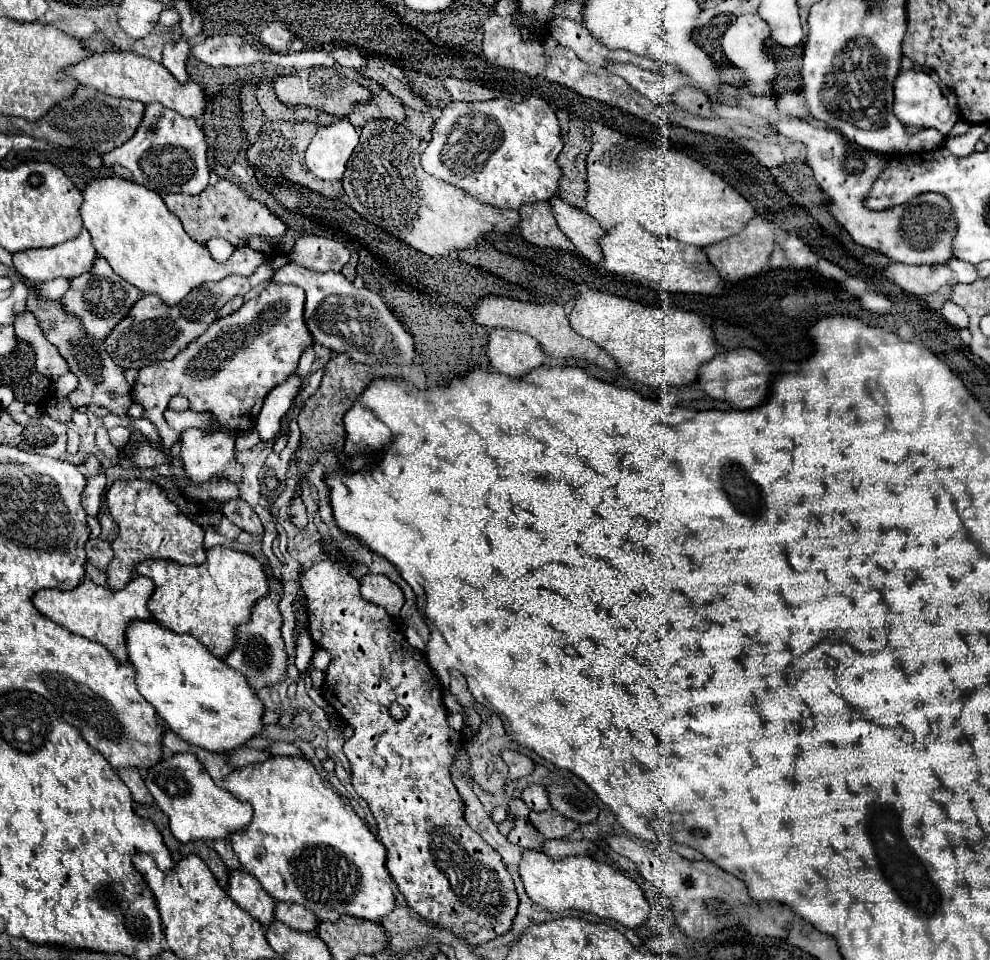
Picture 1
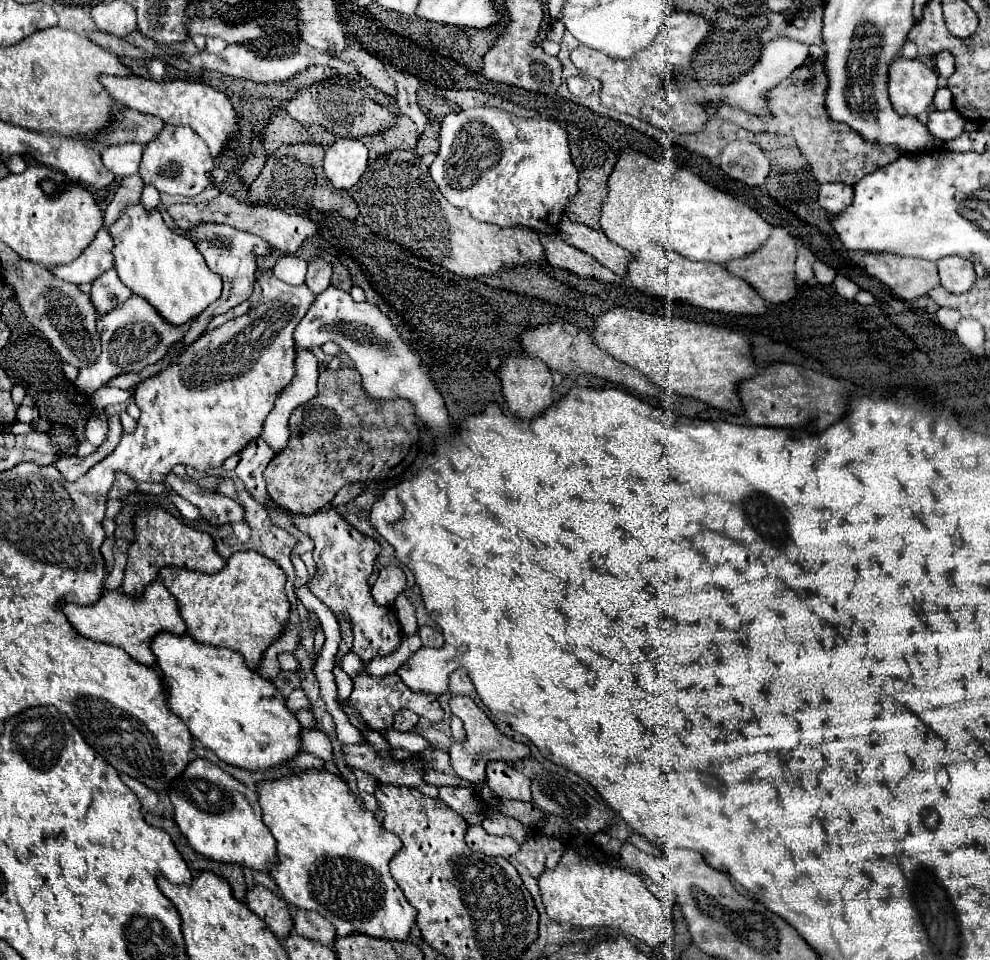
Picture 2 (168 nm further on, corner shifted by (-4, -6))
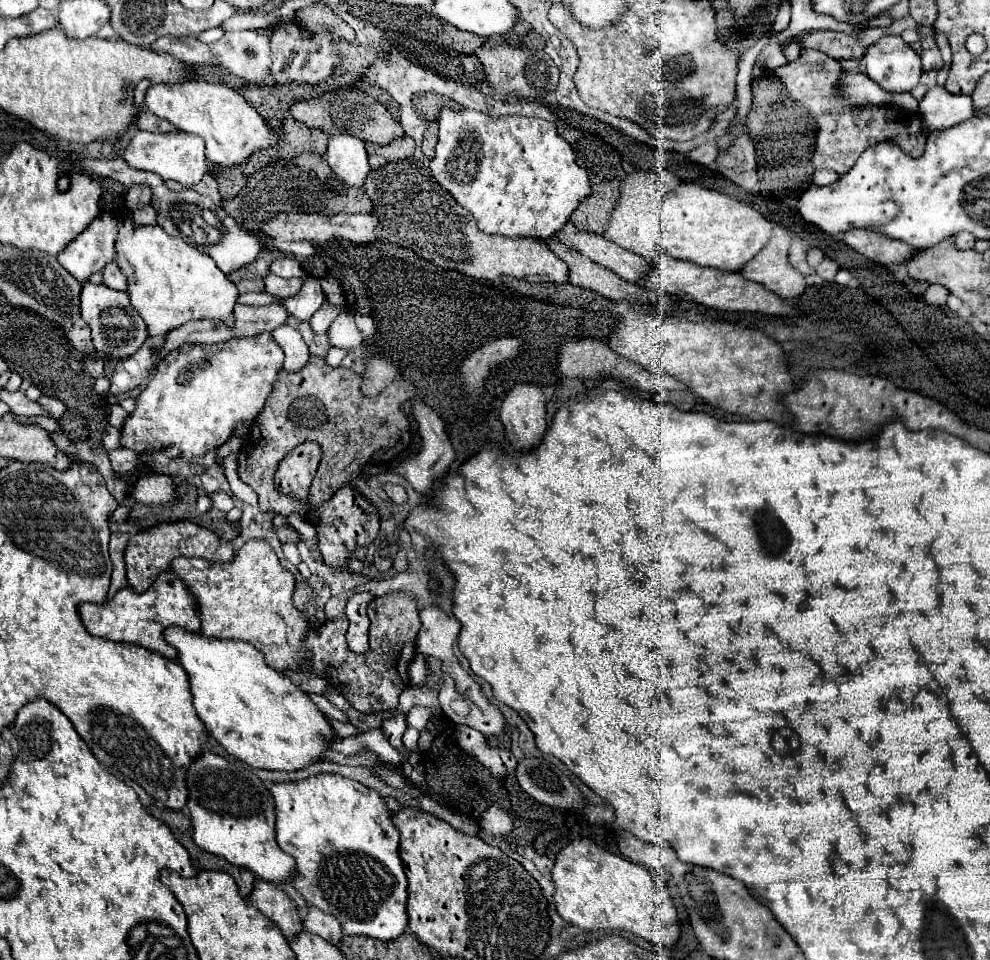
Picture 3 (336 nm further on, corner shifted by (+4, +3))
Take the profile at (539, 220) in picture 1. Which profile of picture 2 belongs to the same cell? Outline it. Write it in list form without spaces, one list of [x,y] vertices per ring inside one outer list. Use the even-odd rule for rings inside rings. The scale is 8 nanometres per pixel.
[[[540,232],[540,242],[544,246],[546,252],[546,260],[552,266],[576,272],[578,276],[594,276],[598,280],[604,282],[612,282],[612,284],[622,284],[622,278],[618,278],[614,272],[610,272],[608,268],[600,266],[592,256],[588,256],[586,252],[580,252],[576,246],[566,244],[560,234],[544,234]]]

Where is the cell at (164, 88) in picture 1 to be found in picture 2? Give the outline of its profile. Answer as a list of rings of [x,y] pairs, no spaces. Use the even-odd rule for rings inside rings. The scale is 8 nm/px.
[[[100,76],[100,84],[106,88],[112,100],[126,108],[134,108],[144,114],[158,116],[162,122],[168,124],[188,124],[210,148],[212,156],[218,156],[222,148],[234,138],[238,130],[238,116],[226,98],[226,94],[214,90],[212,86],[200,82],[184,82],[184,80],[170,80],[170,82],[154,82],[144,76]]]

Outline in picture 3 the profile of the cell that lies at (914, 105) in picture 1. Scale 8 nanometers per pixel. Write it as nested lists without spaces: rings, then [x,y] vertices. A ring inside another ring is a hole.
[[[884,35],[866,51],[868,77],[890,93],[912,91],[920,79],[922,63],[918,53],[900,35]]]

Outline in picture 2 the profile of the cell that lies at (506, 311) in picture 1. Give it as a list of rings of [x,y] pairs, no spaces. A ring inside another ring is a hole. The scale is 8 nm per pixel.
[[[552,322],[552,324],[540,324],[540,326],[530,326],[520,334],[520,346],[524,352],[532,358],[540,358],[550,366],[550,370],[558,370],[562,374],[594,374],[600,378],[606,378],[616,384],[628,386],[636,394],[658,394],[658,388],[648,382],[646,376],[642,376],[638,370],[630,368],[628,364],[612,358],[604,350],[600,350],[588,332],[576,328],[574,324],[568,322]]]

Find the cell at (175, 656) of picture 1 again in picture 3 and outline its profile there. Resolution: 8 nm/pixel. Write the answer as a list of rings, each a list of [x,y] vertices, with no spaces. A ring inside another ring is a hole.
[[[168,627],[168,629],[164,631],[164,637],[166,637],[166,641],[178,651],[178,661],[180,661],[180,665],[184,667],[184,671],[186,671],[188,677],[190,677],[190,689],[192,689],[192,695],[194,695],[194,707],[196,707],[196,711],[198,711],[198,717],[200,717],[200,719],[204,721],[204,725],[208,727],[210,735],[212,735],[230,755],[234,755],[234,757],[238,757],[240,761],[244,761],[244,763],[248,763],[248,765],[252,765],[252,767],[258,767],[258,769],[268,769],[268,771],[298,771],[298,769],[306,769],[306,767],[312,765],[312,763],[318,763],[318,761],[324,757],[324,753],[330,749],[330,743],[336,739],[336,731],[334,731],[334,727],[328,723],[328,717],[310,701],[310,697],[308,697],[298,685],[294,685],[284,673],[272,669],[272,667],[266,663],[264,655],[260,655],[260,651],[258,651],[252,643],[246,643],[246,641],[228,641],[228,639],[212,639],[212,637],[204,637],[204,635],[200,635],[200,633],[186,631],[186,629],[182,629],[182,627]]]

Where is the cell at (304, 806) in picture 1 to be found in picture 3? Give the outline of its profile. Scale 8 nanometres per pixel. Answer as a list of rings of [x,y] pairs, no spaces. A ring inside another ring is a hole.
[[[314,775],[314,777],[298,781],[298,783],[274,783],[270,787],[270,791],[272,791],[274,801],[276,801],[276,817],[278,817],[276,839],[278,839],[280,849],[284,849],[288,855],[292,855],[298,863],[298,873],[296,873],[292,883],[302,893],[302,897],[310,905],[318,907],[320,911],[334,915],[342,923],[344,935],[366,935],[366,937],[374,937],[374,939],[380,939],[380,941],[390,941],[390,939],[400,937],[408,927],[408,915],[406,915],[408,879],[406,879],[404,865],[402,865],[402,859],[400,859],[400,833],[398,833],[396,825],[392,823],[392,811],[388,809],[384,797],[378,791],[374,791],[374,789],[370,789],[370,787],[358,783],[358,781],[346,779],[342,775]]]

